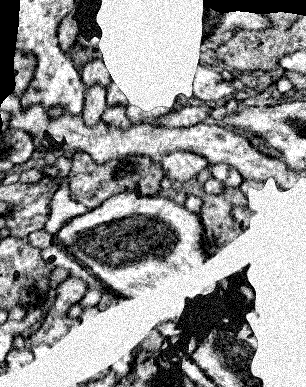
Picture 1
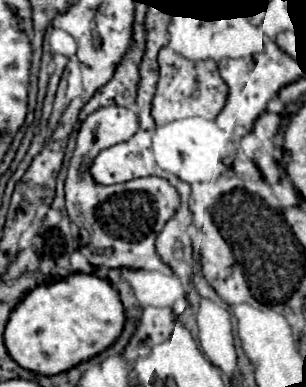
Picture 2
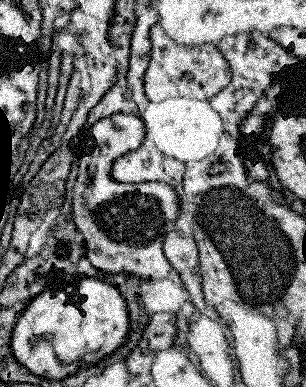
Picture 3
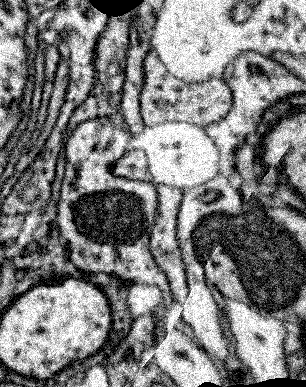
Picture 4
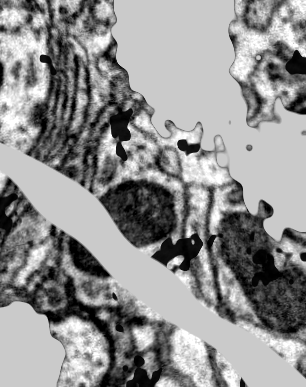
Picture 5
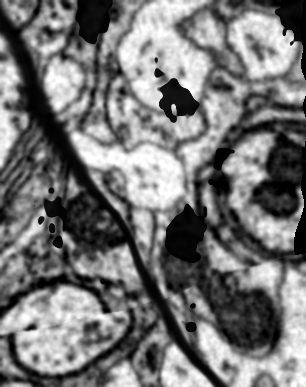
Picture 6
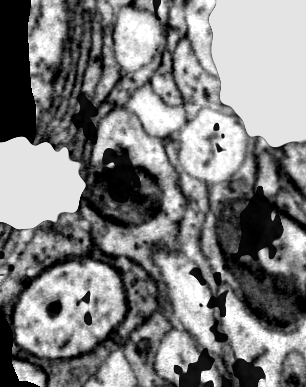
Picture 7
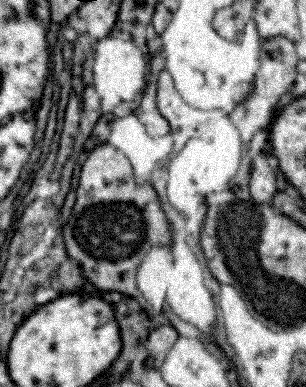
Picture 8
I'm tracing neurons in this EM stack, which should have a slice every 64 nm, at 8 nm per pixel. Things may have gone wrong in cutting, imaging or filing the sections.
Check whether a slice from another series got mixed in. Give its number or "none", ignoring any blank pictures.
1

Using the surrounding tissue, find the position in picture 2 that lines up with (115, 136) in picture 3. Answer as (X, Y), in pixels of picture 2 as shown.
(106, 133)

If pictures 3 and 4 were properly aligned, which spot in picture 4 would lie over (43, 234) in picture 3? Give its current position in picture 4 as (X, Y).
(29, 233)

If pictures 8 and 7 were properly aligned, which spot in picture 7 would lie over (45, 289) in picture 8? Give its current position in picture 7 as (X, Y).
(51, 252)

